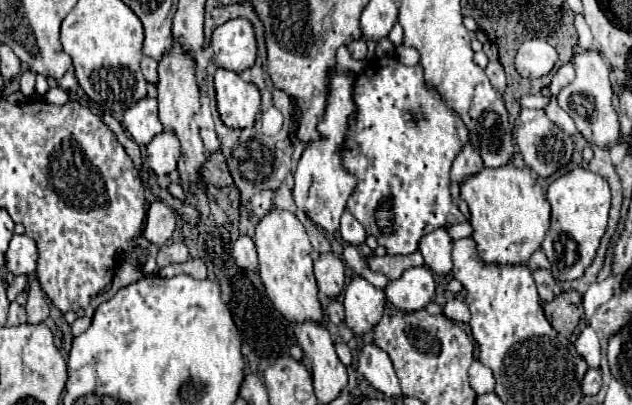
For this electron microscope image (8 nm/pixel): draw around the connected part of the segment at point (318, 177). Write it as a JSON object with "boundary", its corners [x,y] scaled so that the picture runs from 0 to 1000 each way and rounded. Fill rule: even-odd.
{"boundary":[[[528,173],[522,183],[522,232],[519,232],[519,262],[516,262],[516,286],[513,296],[503,306],[503,326],[509,331],[509,346],[500,346],[494,356],[484,360],[468,425],[465,425],[465,494],[468,509],[475,519],[484,523],[484,533],[503,553],[506,563],[513,563],[516,573],[532,573],[538,558],[538,533],[547,514],[547,494],[557,479],[560,459],[563,459],[563,440],[557,430],[551,430],[541,415],[538,400],[538,360],[547,341],[551,326],[551,286],[563,277],[563,262],[557,252],[557,188],[551,178],[535,178]]]}

